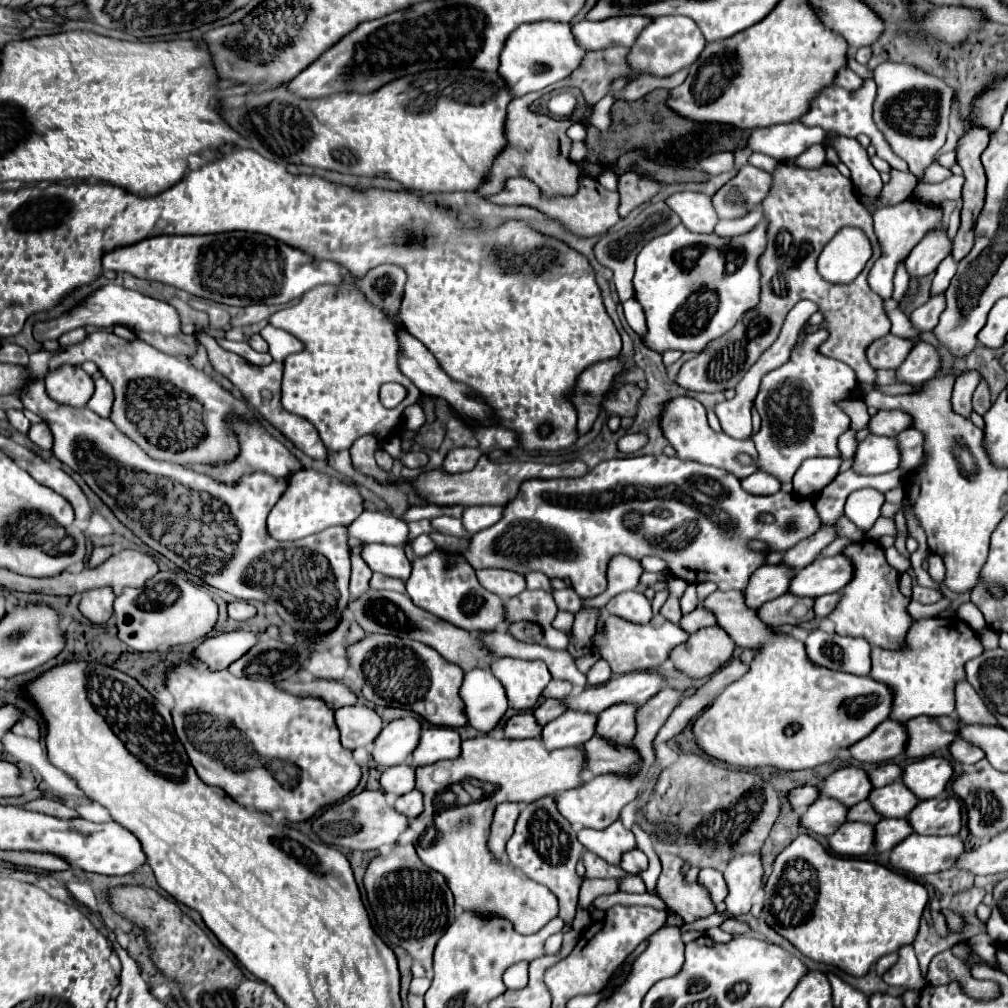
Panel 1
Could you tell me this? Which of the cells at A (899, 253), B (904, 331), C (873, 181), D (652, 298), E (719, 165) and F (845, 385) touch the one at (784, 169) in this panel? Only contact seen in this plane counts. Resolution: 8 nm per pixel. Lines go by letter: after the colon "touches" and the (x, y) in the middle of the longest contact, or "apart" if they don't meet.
A: touches (872, 224)
B: touches (887, 316)
C: touches (853, 188)
D: touches (759, 292)
E: apart
F: touches (834, 357)

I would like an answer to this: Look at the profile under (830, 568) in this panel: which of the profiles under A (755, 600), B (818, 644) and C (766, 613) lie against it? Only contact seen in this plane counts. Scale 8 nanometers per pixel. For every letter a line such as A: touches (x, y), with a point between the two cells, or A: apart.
A: touches (789, 582)
B: apart
C: touches (800, 596)

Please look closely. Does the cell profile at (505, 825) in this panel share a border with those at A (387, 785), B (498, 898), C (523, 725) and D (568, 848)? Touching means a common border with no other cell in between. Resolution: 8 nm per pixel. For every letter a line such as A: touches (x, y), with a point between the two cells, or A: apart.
A: apart
B: touches (490, 825)
C: apart
D: touches (514, 828)

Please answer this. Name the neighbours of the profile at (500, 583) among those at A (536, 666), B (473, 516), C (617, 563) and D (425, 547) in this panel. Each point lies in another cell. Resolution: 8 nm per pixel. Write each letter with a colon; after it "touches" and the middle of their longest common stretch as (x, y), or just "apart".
A: apart
B: apart
C: apart
D: apart

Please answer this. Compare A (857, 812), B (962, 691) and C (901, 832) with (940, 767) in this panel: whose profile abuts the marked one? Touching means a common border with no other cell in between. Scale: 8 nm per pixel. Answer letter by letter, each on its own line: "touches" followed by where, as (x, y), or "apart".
A: apart
B: apart
C: apart

